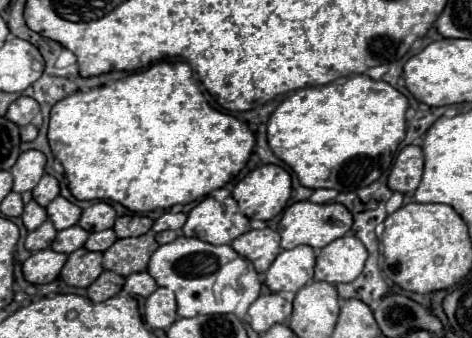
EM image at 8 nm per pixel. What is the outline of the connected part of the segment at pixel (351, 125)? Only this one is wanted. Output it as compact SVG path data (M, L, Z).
M356 74L326 86L310 86L288 96L268 120L268 144L272 152L284 160L306 188L334 188L350 192L378 180L390 168L400 142L406 136L408 98L384 80L372 80L366 74Z

